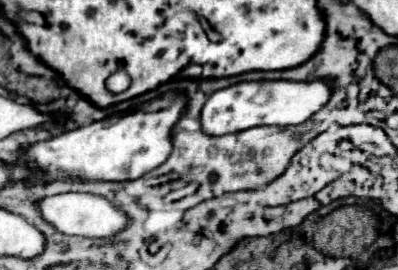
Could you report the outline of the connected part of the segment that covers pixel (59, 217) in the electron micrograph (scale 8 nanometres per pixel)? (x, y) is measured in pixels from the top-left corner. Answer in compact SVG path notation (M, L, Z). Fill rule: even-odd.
M84 192L56 194L56 196L42 198L40 202L36 202L36 206L38 206L42 218L50 226L54 226L56 230L60 230L62 234L68 234L68 236L110 238L128 224L128 218L120 208L112 206L112 202L108 202L106 198L100 198L96 194L84 194Z

